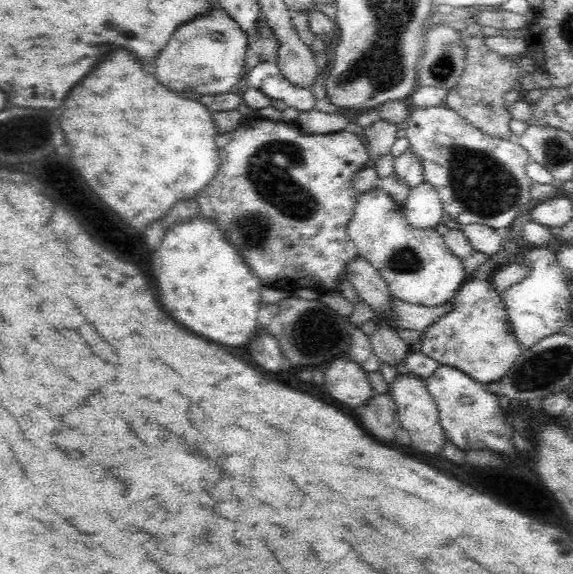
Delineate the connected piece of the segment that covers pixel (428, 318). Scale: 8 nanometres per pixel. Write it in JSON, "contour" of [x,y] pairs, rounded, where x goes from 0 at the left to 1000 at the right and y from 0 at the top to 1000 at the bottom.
{"contour":[[[688,519],[684,568],[689,571],[717,571],[742,578],[754,564],[759,564],[770,549],[791,540],[791,531],[778,528],[759,535],[707,528]]]}

